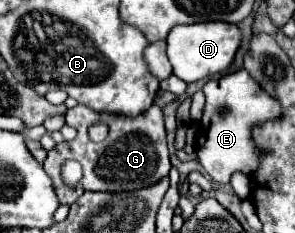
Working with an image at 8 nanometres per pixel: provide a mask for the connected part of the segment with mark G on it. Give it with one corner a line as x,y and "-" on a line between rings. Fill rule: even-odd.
77,105
75,109
69,109
65,113
65,123
77,129
77,137
73,141
61,143
55,149
51,149
43,163
43,169
51,177
61,205
65,205
65,203
73,205
85,191
111,191
111,193
135,191
135,189
151,187
169,175
171,161
169,161
167,141
165,141
163,113
157,105
153,105
151,111
145,111
139,119
123,119
121,115
95,113
83,105
-
99,121
109,127
109,133
101,143
93,143
87,135
87,127
91,127
91,123
99,123
-
65,159
75,159
81,163
81,167
85,167
83,179
73,189
63,185
63,181
59,177
59,169

